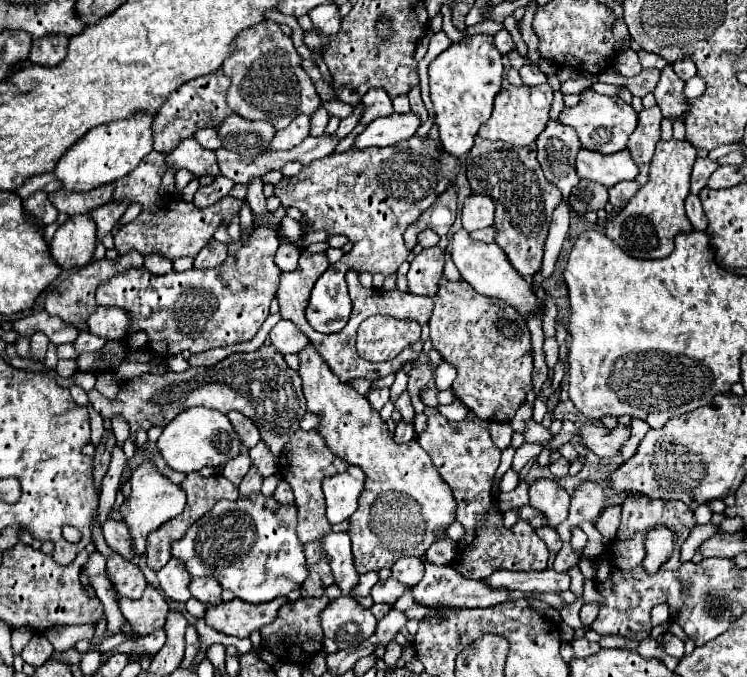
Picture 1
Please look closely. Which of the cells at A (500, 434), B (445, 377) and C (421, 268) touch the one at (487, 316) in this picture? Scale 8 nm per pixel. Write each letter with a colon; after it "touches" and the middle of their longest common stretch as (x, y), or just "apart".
A: touches (498, 421)
B: touches (454, 368)
C: touches (438, 287)

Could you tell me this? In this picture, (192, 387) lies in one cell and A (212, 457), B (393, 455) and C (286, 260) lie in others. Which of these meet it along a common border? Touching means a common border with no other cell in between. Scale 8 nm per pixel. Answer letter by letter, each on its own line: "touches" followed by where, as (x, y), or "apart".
A: touches (197, 406)
B: touches (302, 391)
C: apart

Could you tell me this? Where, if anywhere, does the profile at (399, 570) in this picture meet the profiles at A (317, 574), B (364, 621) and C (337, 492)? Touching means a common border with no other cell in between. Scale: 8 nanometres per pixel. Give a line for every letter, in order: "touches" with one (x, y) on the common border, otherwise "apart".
A: apart
B: apart
C: apart

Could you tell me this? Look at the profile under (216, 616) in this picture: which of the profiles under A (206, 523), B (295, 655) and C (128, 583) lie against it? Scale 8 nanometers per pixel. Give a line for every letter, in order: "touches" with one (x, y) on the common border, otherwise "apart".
A: touches (261, 602)
B: touches (276, 616)
C: apart

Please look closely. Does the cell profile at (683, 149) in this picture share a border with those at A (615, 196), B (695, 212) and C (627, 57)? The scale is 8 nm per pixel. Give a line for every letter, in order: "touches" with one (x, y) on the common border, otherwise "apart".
A: touches (631, 198)
B: touches (686, 213)
C: apart

